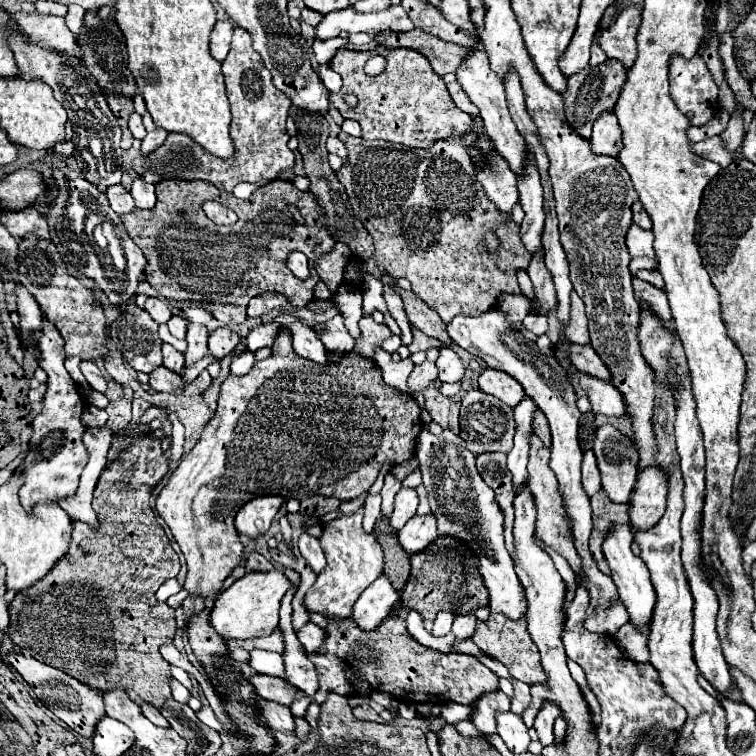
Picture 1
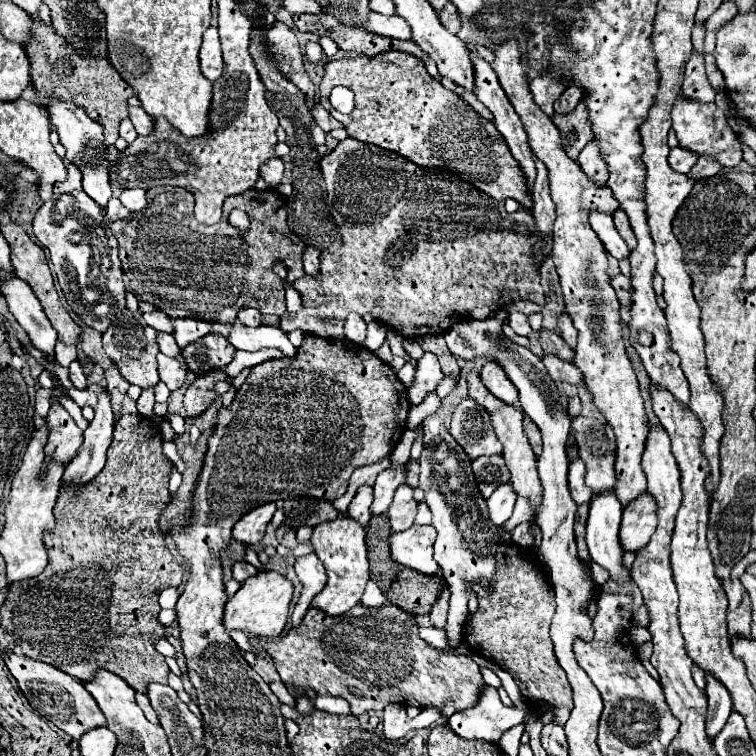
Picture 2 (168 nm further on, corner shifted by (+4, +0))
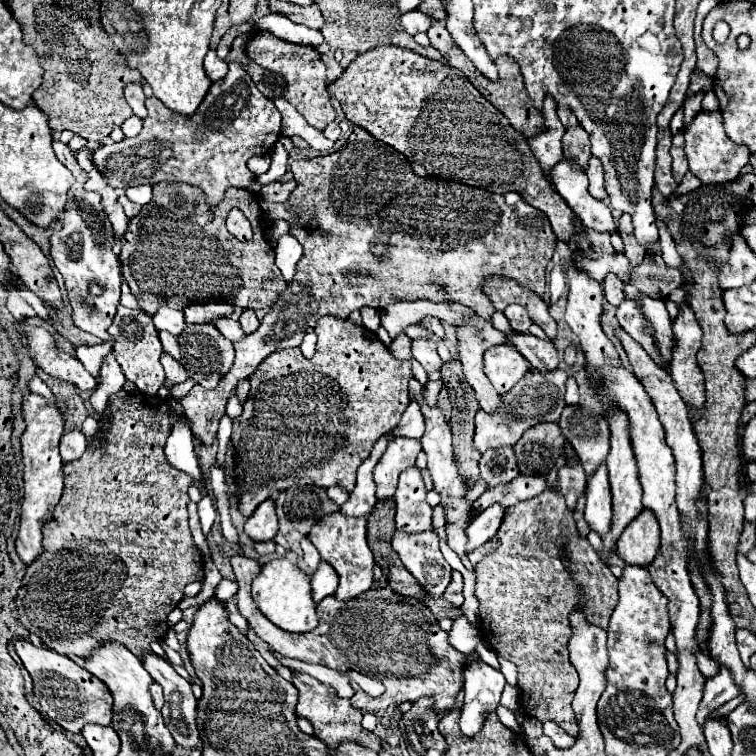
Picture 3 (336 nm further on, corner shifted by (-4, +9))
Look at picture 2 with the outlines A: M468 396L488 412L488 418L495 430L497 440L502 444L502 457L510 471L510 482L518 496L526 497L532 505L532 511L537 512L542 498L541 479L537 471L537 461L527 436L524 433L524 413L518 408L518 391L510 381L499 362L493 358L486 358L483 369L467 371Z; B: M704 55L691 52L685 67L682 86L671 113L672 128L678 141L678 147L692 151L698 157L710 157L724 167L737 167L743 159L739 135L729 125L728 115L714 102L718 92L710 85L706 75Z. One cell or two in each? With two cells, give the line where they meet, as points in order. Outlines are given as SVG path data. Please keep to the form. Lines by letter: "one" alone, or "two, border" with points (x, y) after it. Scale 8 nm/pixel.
A: two, border (480, 371), (479, 378), (482, 384), (499, 399), (516, 407)
B: two, border (678, 96), (701, 102), (713, 102)

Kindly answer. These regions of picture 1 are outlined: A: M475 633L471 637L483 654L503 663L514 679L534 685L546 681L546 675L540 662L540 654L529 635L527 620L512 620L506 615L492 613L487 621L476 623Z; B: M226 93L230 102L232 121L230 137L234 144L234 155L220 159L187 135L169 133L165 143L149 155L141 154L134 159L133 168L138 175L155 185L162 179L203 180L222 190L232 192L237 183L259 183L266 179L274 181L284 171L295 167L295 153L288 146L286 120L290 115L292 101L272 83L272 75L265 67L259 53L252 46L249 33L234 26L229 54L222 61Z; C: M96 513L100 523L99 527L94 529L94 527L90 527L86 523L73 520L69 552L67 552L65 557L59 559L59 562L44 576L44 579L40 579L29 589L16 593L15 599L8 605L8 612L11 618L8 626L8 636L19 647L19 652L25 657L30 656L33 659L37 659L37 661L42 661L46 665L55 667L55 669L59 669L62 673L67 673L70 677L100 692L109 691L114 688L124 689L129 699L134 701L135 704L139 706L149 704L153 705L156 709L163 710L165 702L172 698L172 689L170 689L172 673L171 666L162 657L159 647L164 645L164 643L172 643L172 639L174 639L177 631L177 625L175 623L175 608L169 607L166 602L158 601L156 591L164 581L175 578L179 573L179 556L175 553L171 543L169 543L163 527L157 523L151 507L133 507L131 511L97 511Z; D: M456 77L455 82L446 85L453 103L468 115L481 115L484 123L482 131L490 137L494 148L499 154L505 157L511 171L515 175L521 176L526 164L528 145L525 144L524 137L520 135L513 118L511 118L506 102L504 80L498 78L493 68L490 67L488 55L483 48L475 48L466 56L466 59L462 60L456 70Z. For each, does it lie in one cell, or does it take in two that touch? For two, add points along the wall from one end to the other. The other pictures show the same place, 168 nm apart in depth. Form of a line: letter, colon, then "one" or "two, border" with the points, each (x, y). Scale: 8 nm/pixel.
A: one
B: one
C: one
D: two, border (456, 80), (476, 106), (478, 113)

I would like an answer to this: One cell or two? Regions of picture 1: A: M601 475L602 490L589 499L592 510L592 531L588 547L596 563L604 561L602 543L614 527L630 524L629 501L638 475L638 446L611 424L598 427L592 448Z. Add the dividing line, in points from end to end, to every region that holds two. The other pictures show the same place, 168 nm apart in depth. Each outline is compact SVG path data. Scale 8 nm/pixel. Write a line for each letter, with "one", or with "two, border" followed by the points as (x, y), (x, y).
A: two, border (601, 490), (610, 500), (627, 503)

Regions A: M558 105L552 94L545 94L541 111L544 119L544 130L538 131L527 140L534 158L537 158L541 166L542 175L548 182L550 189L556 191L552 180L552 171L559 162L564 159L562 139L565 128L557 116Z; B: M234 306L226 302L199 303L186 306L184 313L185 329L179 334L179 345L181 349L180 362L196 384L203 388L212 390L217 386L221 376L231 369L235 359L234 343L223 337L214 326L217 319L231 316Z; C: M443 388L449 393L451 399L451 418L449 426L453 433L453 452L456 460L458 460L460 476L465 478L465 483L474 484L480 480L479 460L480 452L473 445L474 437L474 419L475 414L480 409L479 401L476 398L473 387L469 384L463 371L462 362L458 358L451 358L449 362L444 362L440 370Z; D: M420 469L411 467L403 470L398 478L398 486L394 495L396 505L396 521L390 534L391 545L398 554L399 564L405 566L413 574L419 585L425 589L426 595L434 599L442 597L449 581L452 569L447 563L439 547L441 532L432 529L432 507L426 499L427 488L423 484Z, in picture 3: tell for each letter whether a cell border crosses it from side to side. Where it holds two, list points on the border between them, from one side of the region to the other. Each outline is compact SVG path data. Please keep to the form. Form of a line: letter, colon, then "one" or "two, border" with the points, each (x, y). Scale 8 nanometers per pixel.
A: one
B: two, border (213, 323), (199, 324), (186, 325)
C: one
D: two, border (430, 528), (416, 532), (395, 529)

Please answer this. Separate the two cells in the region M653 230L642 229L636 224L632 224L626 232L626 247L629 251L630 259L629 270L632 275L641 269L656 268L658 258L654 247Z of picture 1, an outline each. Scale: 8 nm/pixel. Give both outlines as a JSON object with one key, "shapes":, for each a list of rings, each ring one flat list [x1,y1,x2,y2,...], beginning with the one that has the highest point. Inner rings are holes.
{"shapes":[[[632,224,629,231,626,232,626,247,630,257,650,257,658,262,657,253,654,247,653,230,642,229,636,224]],[[632,257,632,259,630,259,629,270,630,273,635,276,635,273,641,269,652,269,656,268,656,266,656,261,650,257]]]}

